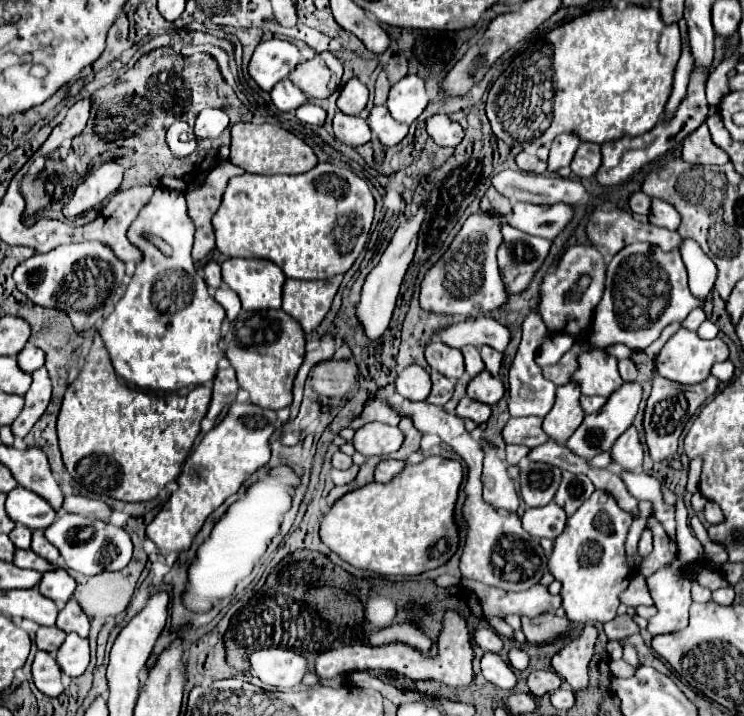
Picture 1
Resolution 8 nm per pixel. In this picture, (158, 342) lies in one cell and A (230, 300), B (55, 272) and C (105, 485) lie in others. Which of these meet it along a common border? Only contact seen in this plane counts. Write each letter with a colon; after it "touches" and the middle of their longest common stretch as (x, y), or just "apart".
A: touches (219, 304)
B: touches (103, 318)
C: touches (113, 366)

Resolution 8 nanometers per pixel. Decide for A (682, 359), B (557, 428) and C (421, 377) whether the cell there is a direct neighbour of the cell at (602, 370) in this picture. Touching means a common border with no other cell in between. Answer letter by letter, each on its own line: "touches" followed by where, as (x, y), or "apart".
A: apart
B: touches (579, 385)
C: apart

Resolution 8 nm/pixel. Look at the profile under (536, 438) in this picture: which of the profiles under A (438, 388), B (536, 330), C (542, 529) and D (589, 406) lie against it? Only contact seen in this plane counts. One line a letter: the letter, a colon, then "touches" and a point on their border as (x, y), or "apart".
A: apart
B: touches (527, 415)
C: apart
D: apart

